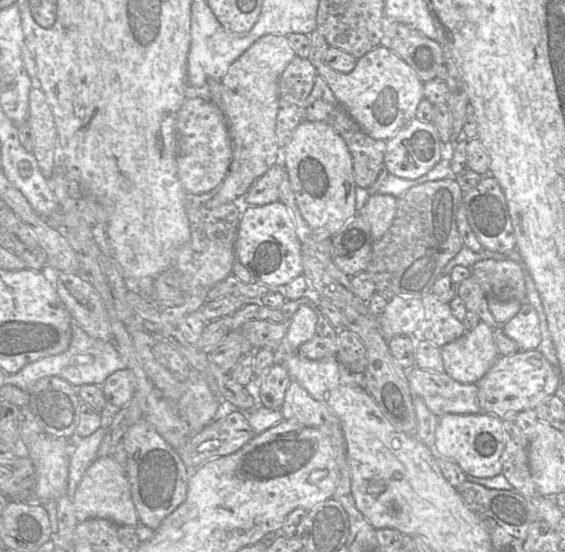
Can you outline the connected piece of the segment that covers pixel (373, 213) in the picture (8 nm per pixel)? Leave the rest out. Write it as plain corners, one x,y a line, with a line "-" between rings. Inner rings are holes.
375,193
358,212
369,224
373,241
379,240
390,228
396,213
397,198

